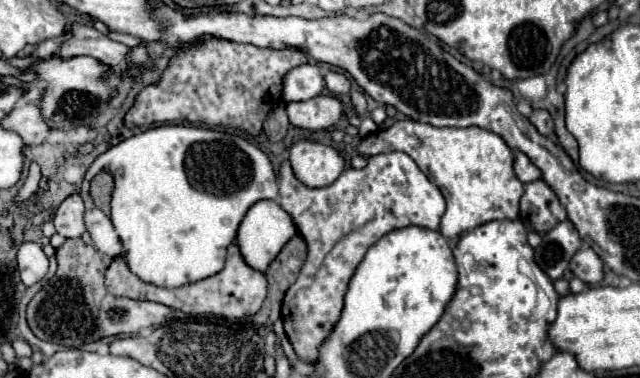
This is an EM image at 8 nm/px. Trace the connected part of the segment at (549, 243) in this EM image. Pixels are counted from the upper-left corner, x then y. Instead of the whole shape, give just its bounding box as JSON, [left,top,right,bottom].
[535,219,581,281]

